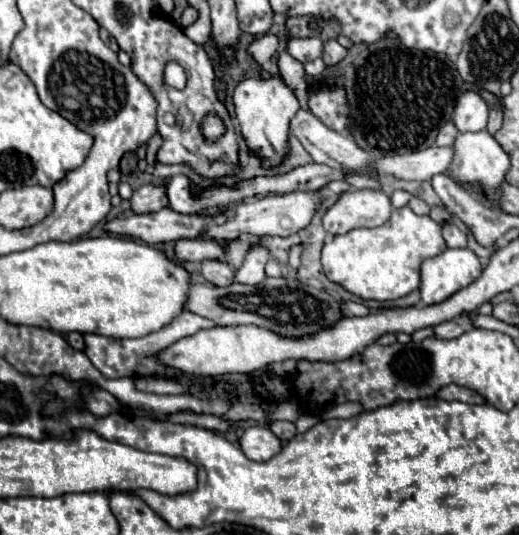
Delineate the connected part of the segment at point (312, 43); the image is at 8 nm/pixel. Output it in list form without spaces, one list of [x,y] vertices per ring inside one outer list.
[[[297,38],[287,42],[287,50],[299,62],[315,60],[323,54],[323,40],[321,38]]]

